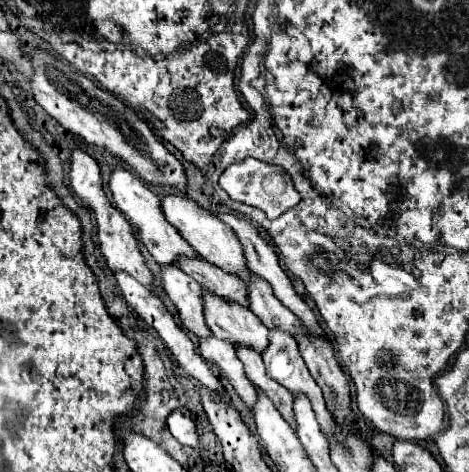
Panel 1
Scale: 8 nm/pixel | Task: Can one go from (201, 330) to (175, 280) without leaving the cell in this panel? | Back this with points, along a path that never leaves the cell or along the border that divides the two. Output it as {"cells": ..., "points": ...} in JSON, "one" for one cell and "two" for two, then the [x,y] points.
{"cells":"one","points":[[185,306]]}

